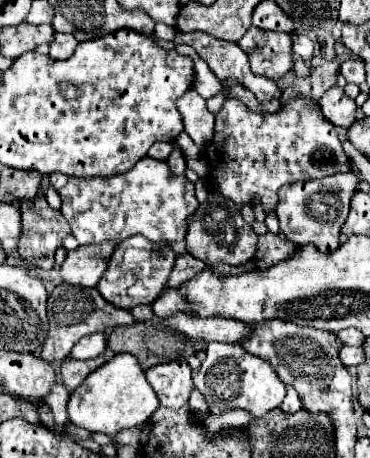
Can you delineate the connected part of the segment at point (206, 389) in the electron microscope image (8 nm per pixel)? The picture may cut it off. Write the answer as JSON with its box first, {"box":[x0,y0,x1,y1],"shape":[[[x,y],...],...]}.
{"box":[194,343,286,417],"shape":[[[208,343],[206,359],[200,369],[194,373],[194,387],[204,395],[206,403],[212,407],[212,413],[218,415],[218,405],[228,403],[230,409],[246,409],[252,417],[262,417],[268,411],[280,407],[286,387],[274,373],[274,369],[256,355],[250,355],[242,345],[226,343]]]}

